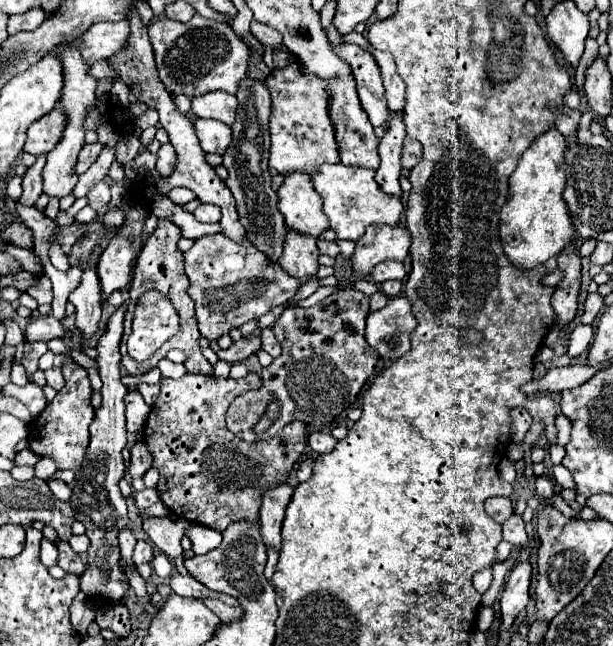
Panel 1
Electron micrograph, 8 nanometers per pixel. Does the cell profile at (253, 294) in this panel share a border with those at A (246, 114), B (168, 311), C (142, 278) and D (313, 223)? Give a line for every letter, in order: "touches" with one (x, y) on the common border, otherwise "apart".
A: touches (261, 251)
B: apart
C: touches (189, 295)
D: apart

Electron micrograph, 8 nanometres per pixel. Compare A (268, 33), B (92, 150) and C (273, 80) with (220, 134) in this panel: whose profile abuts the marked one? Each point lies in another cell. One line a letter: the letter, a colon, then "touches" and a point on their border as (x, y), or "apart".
A: apart
B: apart
C: apart

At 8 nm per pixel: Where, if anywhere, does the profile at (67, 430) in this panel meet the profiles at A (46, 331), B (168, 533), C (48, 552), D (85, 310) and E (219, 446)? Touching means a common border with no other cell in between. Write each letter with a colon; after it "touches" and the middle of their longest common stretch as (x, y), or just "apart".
A: apart
B: apart
C: apart
D: apart
E: apart

